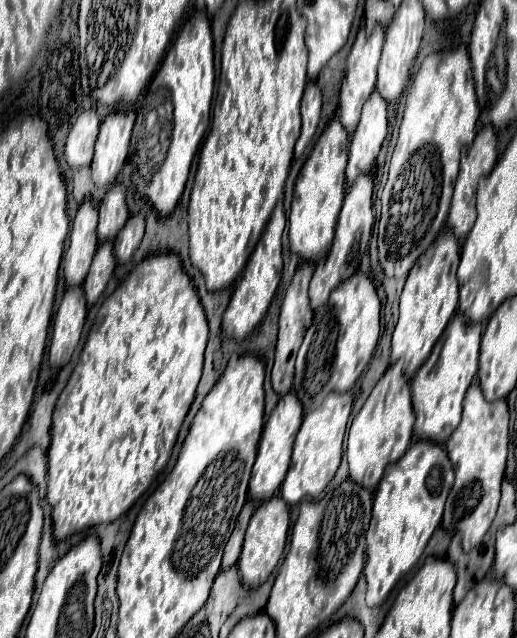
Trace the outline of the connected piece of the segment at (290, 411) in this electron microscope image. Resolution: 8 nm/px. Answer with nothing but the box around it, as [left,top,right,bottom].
[248,393,302,503]

